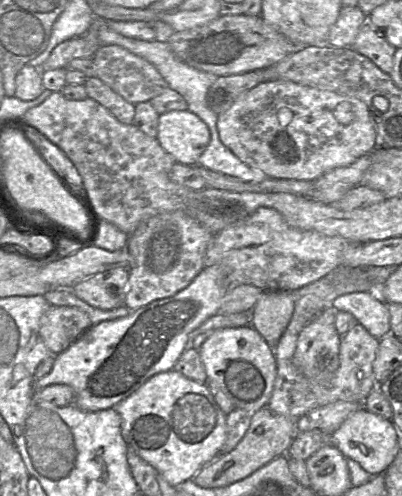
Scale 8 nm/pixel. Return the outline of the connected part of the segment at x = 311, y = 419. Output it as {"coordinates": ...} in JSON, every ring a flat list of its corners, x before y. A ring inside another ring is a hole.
{"coordinates":[[337,401,313,409,295,420,296,432,318,429,333,434,343,421,354,411,363,407,363,403]]}

